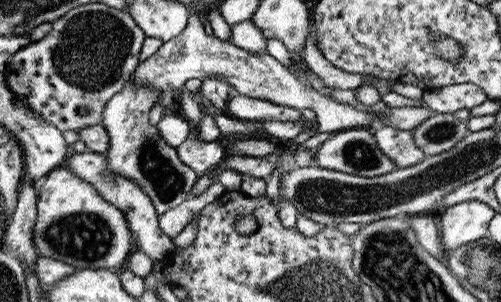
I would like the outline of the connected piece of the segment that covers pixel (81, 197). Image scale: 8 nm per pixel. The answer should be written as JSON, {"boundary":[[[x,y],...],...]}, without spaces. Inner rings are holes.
{"boundary":[[[63,165],[49,170],[38,185],[31,241],[40,256],[59,260],[74,269],[119,271],[134,248],[123,211],[109,204],[91,184],[80,180]]]}

